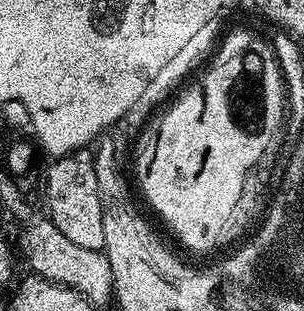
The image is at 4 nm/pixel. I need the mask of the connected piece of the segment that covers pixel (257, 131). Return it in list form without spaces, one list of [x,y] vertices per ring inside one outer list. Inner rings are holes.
[[[245,29],[227,33],[220,38],[212,54],[213,62],[206,67],[205,74],[181,94],[177,93],[172,98],[173,106],[166,113],[158,112],[151,123],[144,126],[139,137],[141,150],[137,153],[137,181],[141,184],[141,193],[146,203],[165,220],[166,227],[187,248],[197,253],[207,252],[216,243],[233,212],[239,209],[242,204],[242,173],[255,163],[274,128],[282,127],[281,116],[285,113],[285,85],[281,82],[281,69],[268,43]]]

